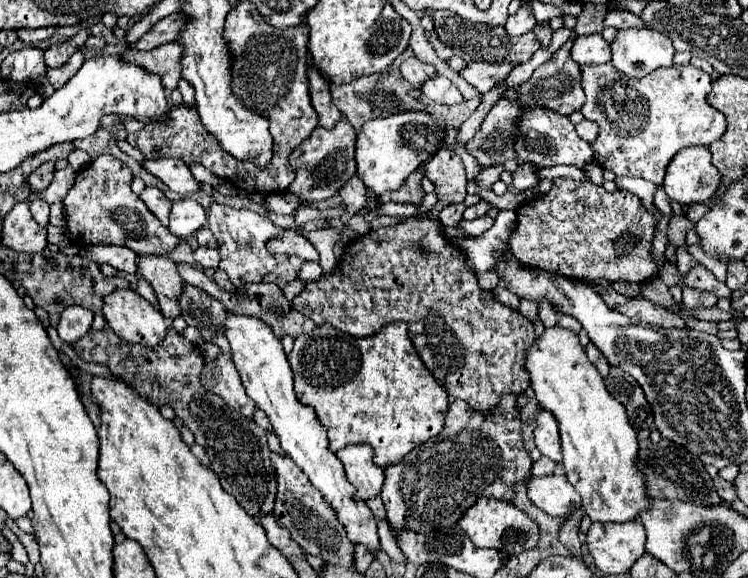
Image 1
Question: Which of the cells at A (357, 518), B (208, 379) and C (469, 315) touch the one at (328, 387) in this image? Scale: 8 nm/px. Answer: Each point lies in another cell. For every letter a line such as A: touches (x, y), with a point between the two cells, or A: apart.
A: touches (326, 431)
B: apart
C: touches (409, 338)

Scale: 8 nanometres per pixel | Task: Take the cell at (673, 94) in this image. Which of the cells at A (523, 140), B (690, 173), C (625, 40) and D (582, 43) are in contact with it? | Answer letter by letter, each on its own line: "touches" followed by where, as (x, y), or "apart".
A: touches (593, 152)
B: touches (676, 155)
C: touches (635, 77)
D: touches (595, 64)

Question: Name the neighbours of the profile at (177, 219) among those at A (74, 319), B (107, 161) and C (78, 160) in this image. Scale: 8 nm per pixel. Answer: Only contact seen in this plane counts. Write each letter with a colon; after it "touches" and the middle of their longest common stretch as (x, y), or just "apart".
A: apart
B: touches (173, 234)
C: apart

